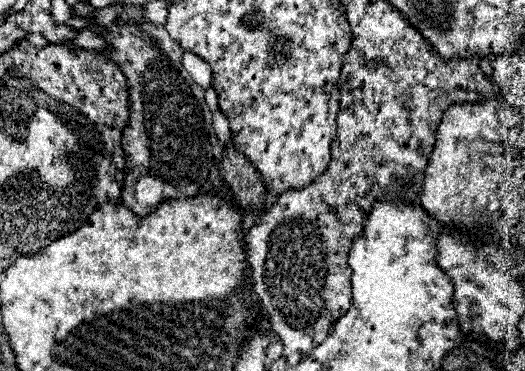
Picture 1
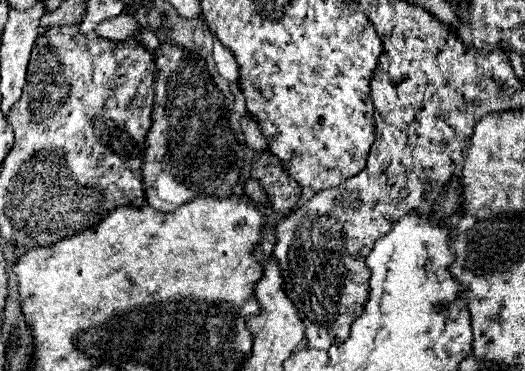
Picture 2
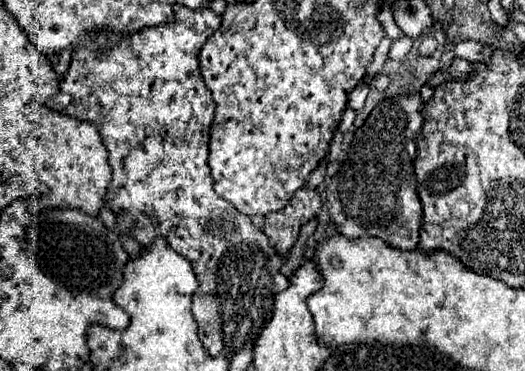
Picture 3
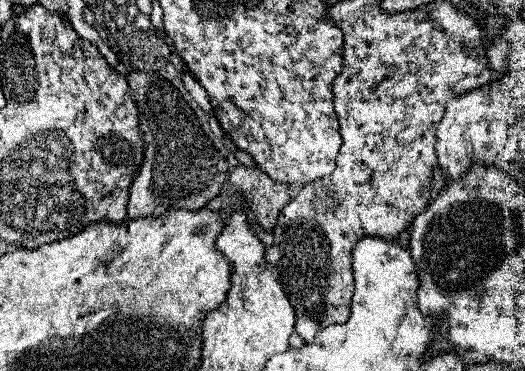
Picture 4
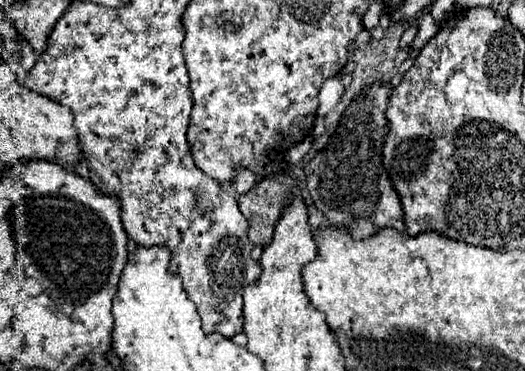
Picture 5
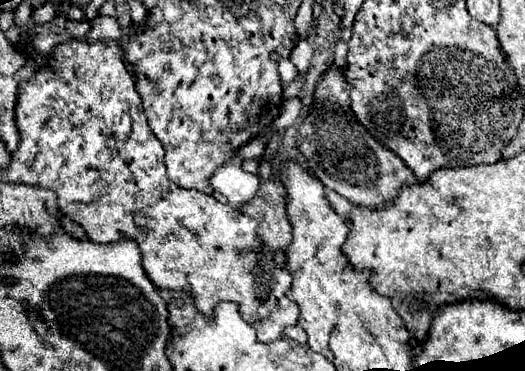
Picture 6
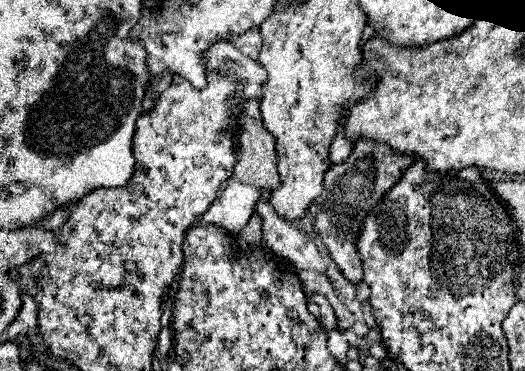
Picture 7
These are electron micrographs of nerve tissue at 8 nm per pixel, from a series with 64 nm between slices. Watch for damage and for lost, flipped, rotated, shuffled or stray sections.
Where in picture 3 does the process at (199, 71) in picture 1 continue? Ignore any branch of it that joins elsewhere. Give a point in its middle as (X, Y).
(358, 96)

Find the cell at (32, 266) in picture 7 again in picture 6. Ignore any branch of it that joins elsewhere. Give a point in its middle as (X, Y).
(82, 127)

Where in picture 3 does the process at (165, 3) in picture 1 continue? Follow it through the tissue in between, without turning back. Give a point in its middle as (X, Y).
(402, 46)

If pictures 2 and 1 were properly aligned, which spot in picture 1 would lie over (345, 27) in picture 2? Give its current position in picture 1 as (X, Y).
(319, 18)

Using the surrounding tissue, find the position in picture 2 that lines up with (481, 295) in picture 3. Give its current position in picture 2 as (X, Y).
(79, 255)

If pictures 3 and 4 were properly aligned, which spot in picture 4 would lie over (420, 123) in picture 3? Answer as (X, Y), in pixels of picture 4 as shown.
(127, 90)

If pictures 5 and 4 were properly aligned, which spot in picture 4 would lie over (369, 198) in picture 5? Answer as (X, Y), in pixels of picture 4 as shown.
(161, 193)

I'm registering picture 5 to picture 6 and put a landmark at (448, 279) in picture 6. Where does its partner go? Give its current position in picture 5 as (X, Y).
(400, 339)

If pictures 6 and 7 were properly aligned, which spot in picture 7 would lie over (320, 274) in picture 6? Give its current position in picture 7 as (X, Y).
(294, 99)

